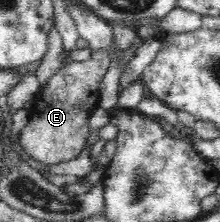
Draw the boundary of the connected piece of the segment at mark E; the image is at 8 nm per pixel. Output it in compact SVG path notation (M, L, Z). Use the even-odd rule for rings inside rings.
M112 24L114 39L107 49L91 49L90 57L84 61L66 61L60 71L48 79L46 89L39 91L29 110L29 122L21 130L18 143L32 159L44 165L56 165L70 161L80 155L88 139L88 119L98 107L98 93L104 73L113 61L112 55L118 50L126 51L134 38L138 37L134 27Z

